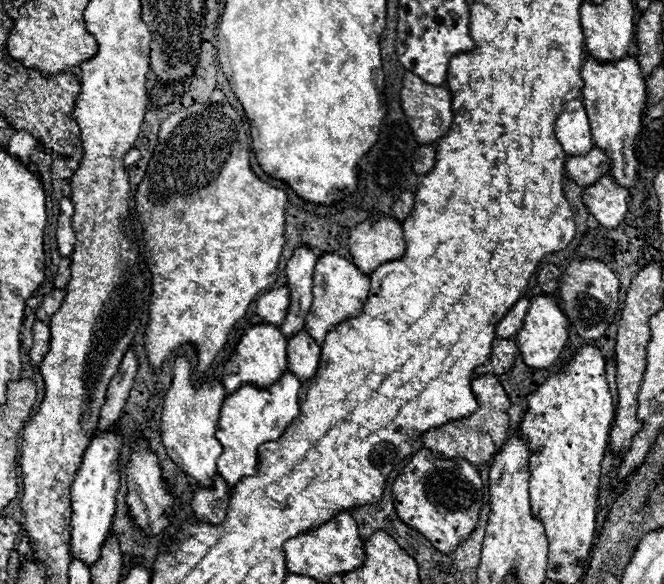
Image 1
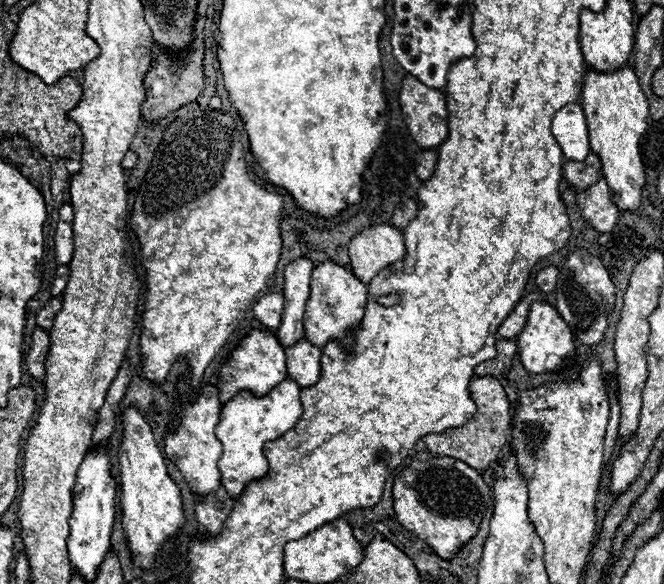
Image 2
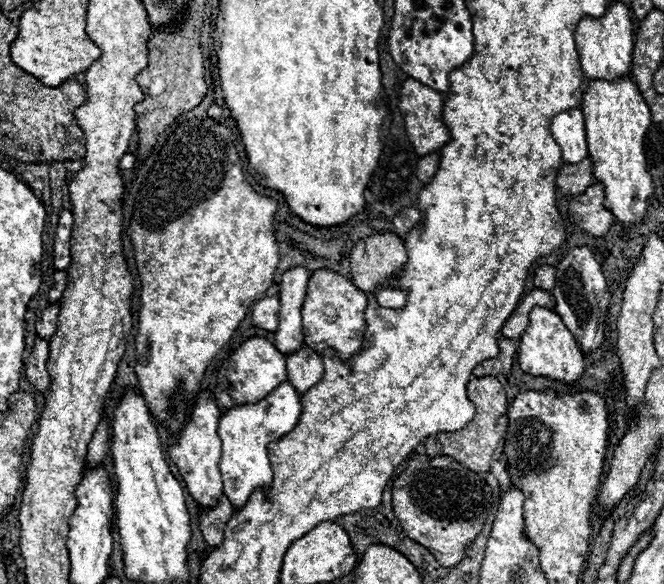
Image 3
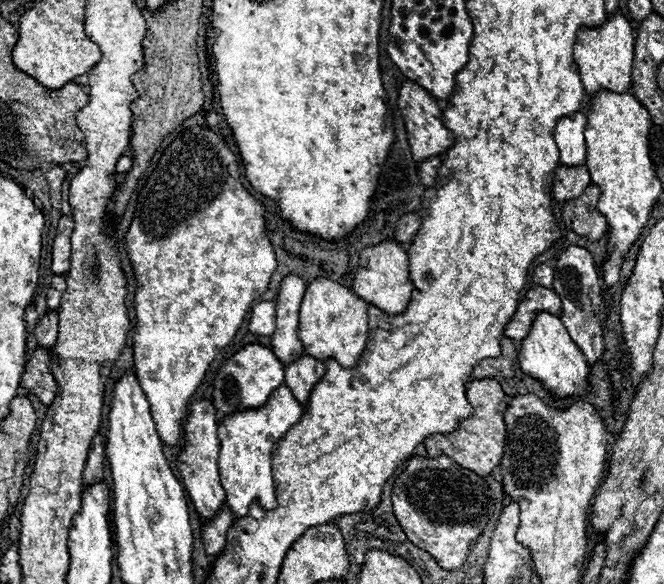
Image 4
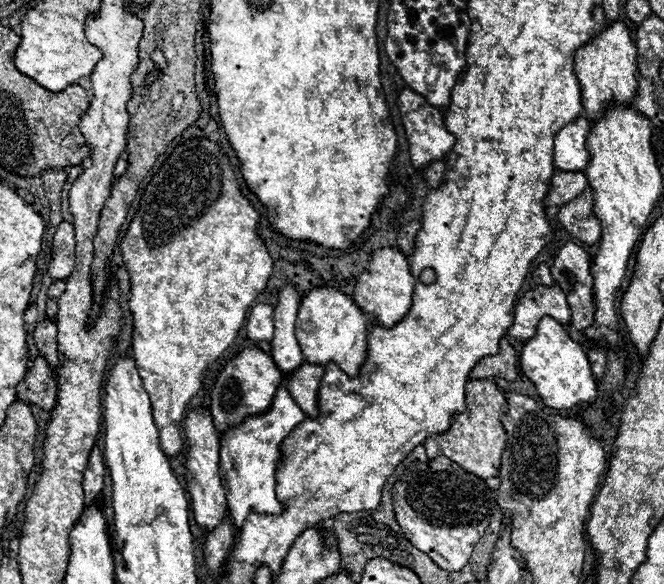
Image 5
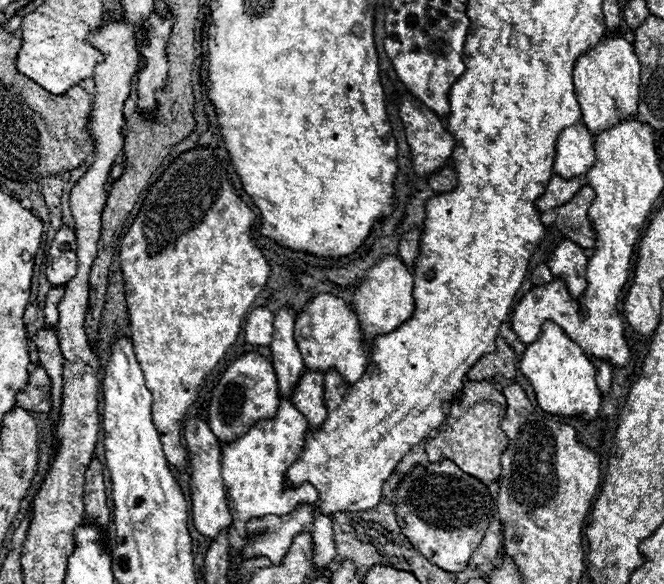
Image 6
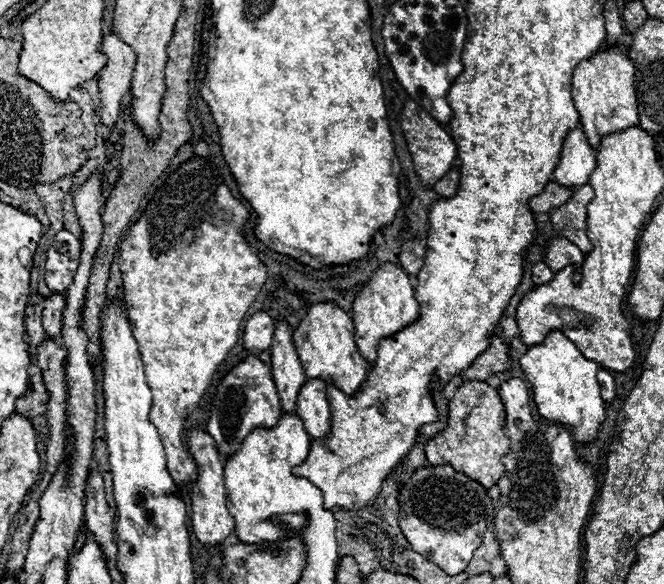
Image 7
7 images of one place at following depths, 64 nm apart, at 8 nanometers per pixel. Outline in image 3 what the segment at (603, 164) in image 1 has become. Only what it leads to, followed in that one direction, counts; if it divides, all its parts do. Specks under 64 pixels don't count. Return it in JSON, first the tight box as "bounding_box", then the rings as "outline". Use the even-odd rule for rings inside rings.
{"bounding_box":[556,156,596,196],"outline":[[[588,156],[588,158],[584,158],[578,164],[562,164],[560,176],[556,180],[556,186],[568,196],[578,196],[588,186],[592,186],[594,182],[596,182],[594,164],[592,164],[592,160]]]}

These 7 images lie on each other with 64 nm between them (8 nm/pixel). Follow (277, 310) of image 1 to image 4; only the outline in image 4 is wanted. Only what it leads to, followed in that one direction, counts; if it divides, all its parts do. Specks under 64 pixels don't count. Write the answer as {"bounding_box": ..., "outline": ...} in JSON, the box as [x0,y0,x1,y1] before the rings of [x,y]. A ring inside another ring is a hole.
{"bounding_box":[250,300,276,336],"outline":[[[266,300],[258,302],[252,308],[250,314],[250,332],[252,334],[262,334],[262,336],[272,336],[276,330],[276,302]]]}

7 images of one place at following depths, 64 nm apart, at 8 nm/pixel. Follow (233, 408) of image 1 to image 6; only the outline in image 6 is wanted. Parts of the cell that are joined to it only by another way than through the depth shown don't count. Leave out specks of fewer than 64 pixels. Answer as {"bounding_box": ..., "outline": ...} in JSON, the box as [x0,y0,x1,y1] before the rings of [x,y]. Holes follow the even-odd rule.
{"bounding_box":[222,396,318,538],"outline":[[[280,396],[274,418],[260,420],[250,426],[244,436],[240,436],[240,440],[222,444],[222,480],[226,486],[232,526],[242,538],[246,538],[246,522],[250,518],[262,518],[270,512],[290,512],[304,502],[316,504],[318,492],[310,484],[302,484],[296,490],[284,490],[284,472],[298,458],[306,428],[308,422],[298,412],[298,408],[288,398]]]}

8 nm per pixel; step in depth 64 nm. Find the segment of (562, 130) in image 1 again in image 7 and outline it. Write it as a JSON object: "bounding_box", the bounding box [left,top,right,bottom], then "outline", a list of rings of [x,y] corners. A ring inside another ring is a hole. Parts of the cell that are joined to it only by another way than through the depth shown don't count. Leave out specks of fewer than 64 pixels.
{"bounding_box":[554,126,596,186],"outline":[[[582,126],[572,128],[560,152],[558,166],[554,168],[554,180],[562,186],[584,186],[590,180],[592,170],[596,168],[596,152],[590,146]]]}

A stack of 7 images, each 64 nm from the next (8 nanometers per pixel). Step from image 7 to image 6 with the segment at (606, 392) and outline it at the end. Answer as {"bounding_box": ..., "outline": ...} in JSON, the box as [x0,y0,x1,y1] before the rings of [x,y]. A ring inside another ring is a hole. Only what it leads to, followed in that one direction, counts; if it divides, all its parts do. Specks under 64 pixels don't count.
{"bounding_box":[592,358,612,392],"outline":[[[592,358],[592,364],[596,368],[596,382],[598,382],[598,388],[602,392],[608,392],[610,390],[610,378],[612,378],[612,368],[606,360],[600,360],[600,358]]]}

